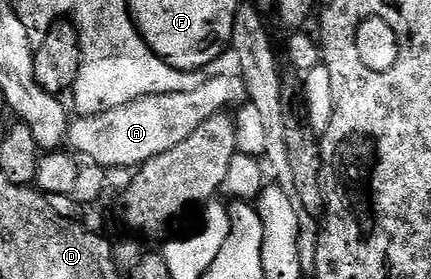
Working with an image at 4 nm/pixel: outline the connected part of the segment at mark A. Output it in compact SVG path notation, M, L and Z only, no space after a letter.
M219 74L206 78L203 86L199 86L199 90L187 90L183 94L154 92L152 96L140 96L127 106L119 106L103 114L77 116L70 123L67 144L72 151L87 154L87 158L95 158L95 162L99 162L106 170L112 170L112 168L133 170L147 163L151 158L155 158L155 154L167 154L167 150L187 142L187 138L191 138L191 134L195 134L195 130L199 130L199 126L203 126L203 122L207 122L207 118L211 118L215 113L234 110L233 108L244 105L247 101L245 80L240 75Z

